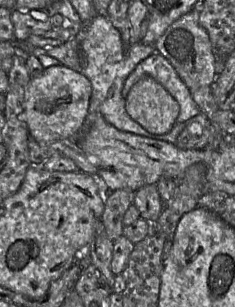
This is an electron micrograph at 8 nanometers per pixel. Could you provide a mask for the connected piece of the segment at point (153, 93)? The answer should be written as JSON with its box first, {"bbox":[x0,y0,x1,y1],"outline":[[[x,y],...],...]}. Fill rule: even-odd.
{"bbox":[125,77,178,134],"outline":[[[151,77],[136,82],[125,100],[128,115],[149,133],[166,134],[177,123],[178,102]]]}

